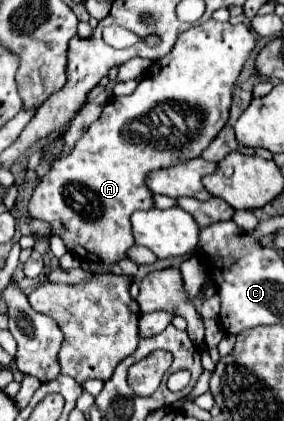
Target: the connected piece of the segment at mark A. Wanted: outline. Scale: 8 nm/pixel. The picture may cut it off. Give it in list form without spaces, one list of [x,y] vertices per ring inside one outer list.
[[[209,19],[185,31],[169,55],[151,63],[149,71],[141,77],[137,89],[131,95],[109,99],[101,117],[91,123],[81,139],[77,139],[71,153],[53,161],[51,169],[45,177],[41,177],[29,199],[29,215],[51,223],[53,235],[59,235],[65,241],[67,251],[81,257],[83,261],[101,261],[113,265],[121,259],[127,259],[127,251],[133,247],[129,217],[137,209],[153,207],[145,177],[153,169],[171,167],[179,161],[199,157],[201,151],[215,139],[229,119],[231,87],[253,47],[255,37],[245,23],[231,25]]]

